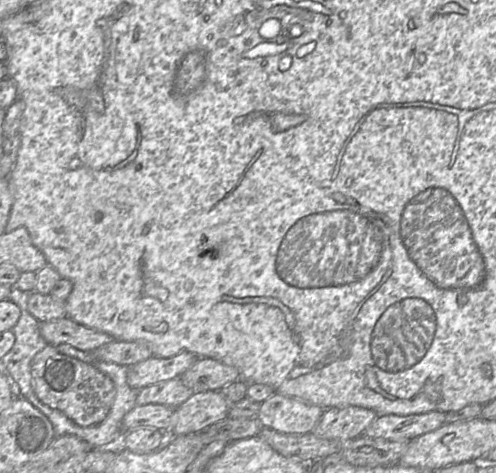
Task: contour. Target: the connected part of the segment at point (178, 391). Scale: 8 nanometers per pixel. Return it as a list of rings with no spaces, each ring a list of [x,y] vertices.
[[[176,377],[140,389],[136,404],[162,404],[176,409],[194,393],[192,389],[183,384],[179,377]]]

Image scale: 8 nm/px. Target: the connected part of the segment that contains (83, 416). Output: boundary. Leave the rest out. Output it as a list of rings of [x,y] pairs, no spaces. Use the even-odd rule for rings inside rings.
[[[48,344],[31,362],[31,383],[37,398],[56,409],[81,427],[102,422],[107,416],[115,397],[113,381],[94,366],[60,353]]]

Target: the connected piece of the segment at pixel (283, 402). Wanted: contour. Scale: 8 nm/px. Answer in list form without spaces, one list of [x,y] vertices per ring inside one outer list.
[[[279,393],[264,400],[257,414],[264,428],[285,434],[312,432],[324,409]]]

